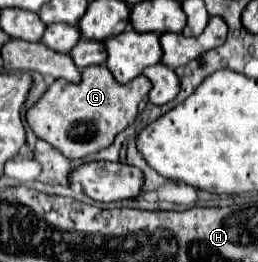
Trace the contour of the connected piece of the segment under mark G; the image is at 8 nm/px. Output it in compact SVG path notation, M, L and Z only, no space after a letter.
M105 64L91 66L83 70L83 80L79 84L55 80L43 98L27 110L25 118L35 136L49 142L65 158L85 158L111 146L115 136L135 122L139 102L149 94L149 90L151 82L143 74L129 84L119 84Z

